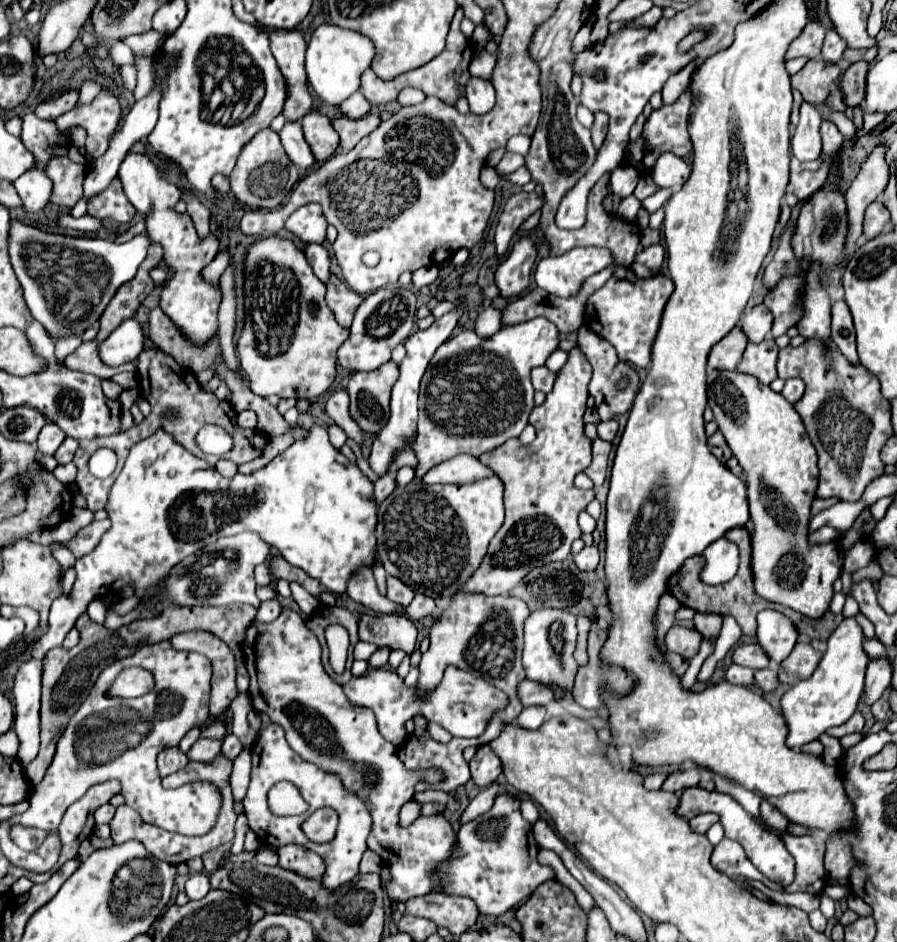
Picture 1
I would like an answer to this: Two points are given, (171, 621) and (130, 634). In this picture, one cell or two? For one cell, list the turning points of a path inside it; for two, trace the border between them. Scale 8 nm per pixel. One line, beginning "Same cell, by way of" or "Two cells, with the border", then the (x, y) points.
Same cell, by way of (152, 627)

